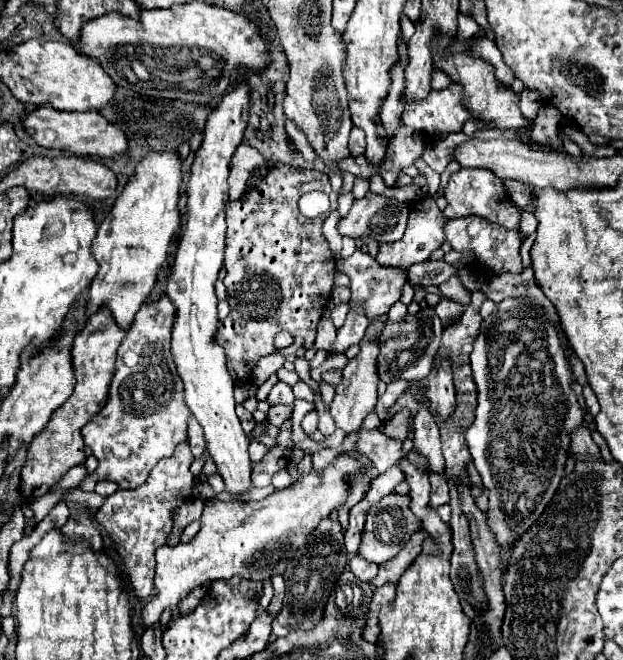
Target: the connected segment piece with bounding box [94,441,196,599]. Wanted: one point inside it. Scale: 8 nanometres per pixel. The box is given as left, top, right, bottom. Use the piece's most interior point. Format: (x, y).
(138, 522)

